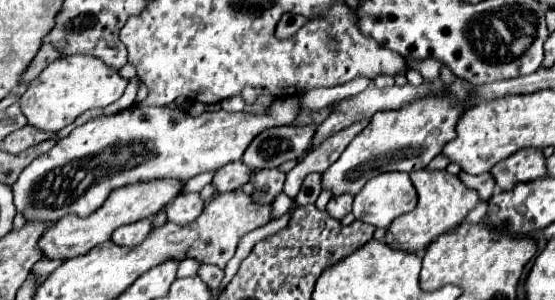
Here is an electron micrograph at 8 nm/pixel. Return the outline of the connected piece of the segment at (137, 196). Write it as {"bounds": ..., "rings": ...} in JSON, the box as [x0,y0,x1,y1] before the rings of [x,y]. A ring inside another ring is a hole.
{"bounds":[39,181,181,261],"rings":[[[149,181],[149,185],[129,185],[129,189],[117,189],[117,193],[111,193],[97,213],[91,213],[89,217],[63,217],[61,221],[49,225],[39,239],[39,249],[43,251],[45,259],[65,261],[83,255],[95,245],[109,241],[117,227],[153,217],[179,193],[181,185],[177,185],[177,181]]]}

